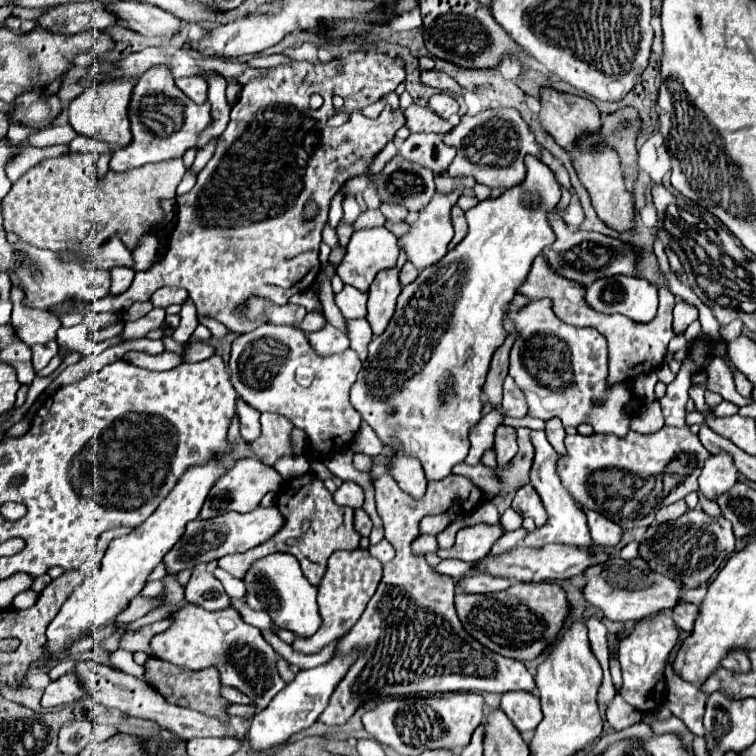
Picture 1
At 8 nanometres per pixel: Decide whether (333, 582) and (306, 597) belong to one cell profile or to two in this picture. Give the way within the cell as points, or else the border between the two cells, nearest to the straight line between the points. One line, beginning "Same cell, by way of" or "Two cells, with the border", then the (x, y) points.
Two cells, with the border (297, 637), (308, 639), (309, 637), (312, 637), (320, 629), (320, 626), (322, 625), (322, 619), (319, 613), (319, 604), (317, 603), (317, 587)

